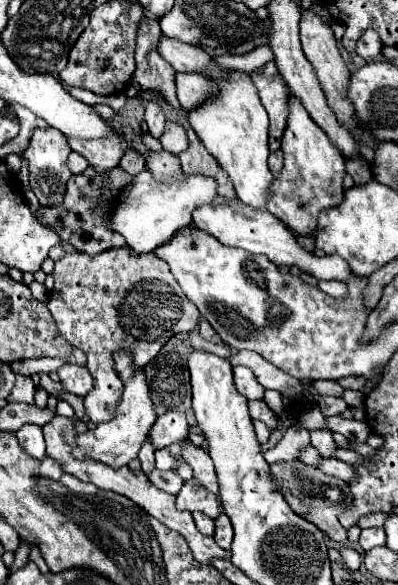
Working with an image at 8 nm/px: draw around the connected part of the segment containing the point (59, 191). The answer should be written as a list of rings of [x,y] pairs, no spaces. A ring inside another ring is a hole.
[[[47,129],[47,131],[33,131],[33,137],[31,137],[31,143],[27,147],[27,151],[23,153],[29,161],[29,183],[31,183],[31,189],[33,193],[37,195],[41,207],[57,207],[63,203],[65,199],[65,187],[67,187],[67,181],[71,179],[71,169],[67,165],[67,157],[69,157],[71,149],[67,145],[67,137],[57,131],[57,129]]]

